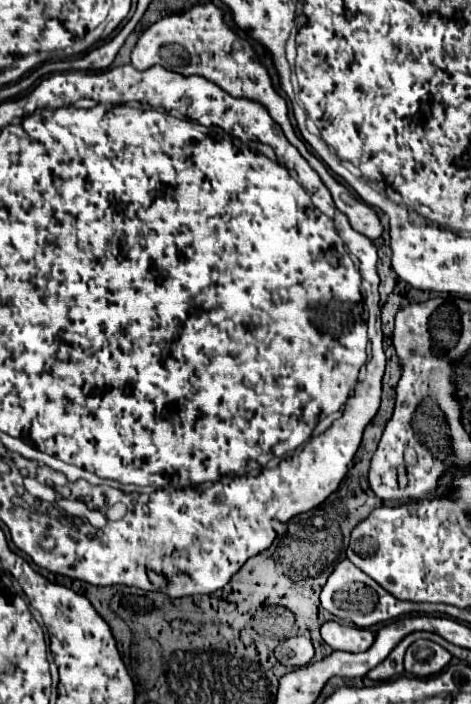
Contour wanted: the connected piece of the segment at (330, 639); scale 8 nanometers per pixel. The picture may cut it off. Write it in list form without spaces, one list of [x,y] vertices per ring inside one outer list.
[[[324,622],[320,632],[322,632],[322,640],[332,650],[364,652],[374,642],[374,634],[370,630],[356,628],[356,626],[344,626],[344,624],[338,624],[338,622]]]

